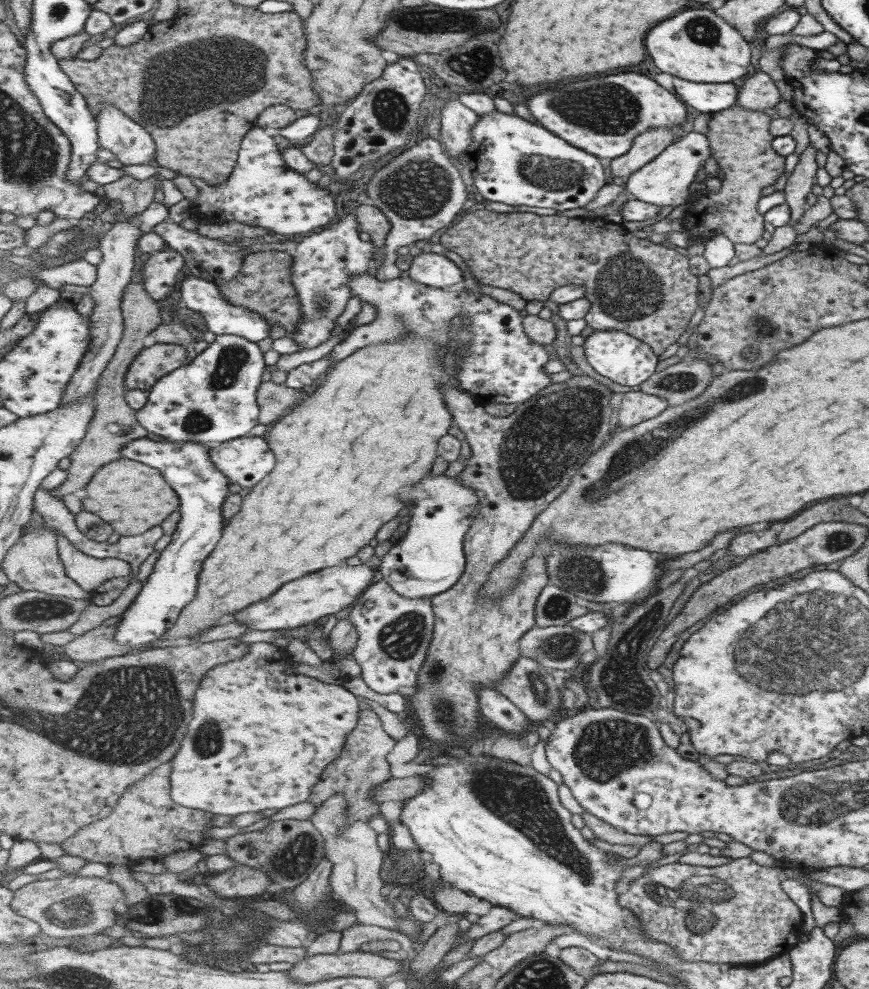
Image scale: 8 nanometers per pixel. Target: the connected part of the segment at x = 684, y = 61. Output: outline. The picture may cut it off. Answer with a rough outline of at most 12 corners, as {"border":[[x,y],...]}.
{"border":[[687,10],[647,36],[662,72],[731,83],[749,66],[738,29]]}

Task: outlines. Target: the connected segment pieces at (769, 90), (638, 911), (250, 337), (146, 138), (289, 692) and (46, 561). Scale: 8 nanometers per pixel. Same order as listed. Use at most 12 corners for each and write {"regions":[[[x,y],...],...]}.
{"regions":[[[759,70],[744,81],[736,106],[771,112],[779,101],[773,80]],[[674,859],[619,902],[687,962],[755,965],[800,941],[780,867]],[[183,275],[181,303],[203,314],[208,331],[257,343],[272,325],[231,305],[218,285]],[[114,104],[95,116],[123,165],[157,159],[153,135]],[[268,642],[206,672],[177,805],[310,801],[361,698]],[[48,528],[25,533],[2,569],[21,590],[89,599]]]}

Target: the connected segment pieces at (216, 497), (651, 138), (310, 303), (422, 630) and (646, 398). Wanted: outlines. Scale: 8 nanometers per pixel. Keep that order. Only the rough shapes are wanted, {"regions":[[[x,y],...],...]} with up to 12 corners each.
{"regions":[[[131,440],[182,519],[133,604],[119,644],[165,636],[197,596],[225,530],[231,486],[212,444]],[[681,127],[642,132],[631,152],[611,160],[611,172],[629,178],[671,146]],[[354,209],[292,247],[305,350],[331,338],[369,272]],[[378,579],[356,598],[353,655],[379,694],[417,688],[431,597]],[[641,390],[624,394],[618,429],[633,428],[669,408],[666,398]]]}

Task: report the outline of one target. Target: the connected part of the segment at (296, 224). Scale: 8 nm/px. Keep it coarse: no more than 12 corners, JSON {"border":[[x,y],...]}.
{"border":[[252,128],[229,180],[199,189],[190,216],[272,233],[315,232],[337,202]]}

